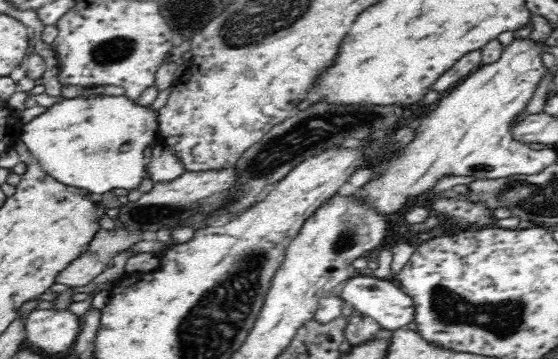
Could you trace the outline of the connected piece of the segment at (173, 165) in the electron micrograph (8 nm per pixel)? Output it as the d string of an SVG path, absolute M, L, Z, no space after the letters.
M161 143L152 144L152 156L146 163L146 170L153 176L154 184L175 180L185 172L181 159L173 155L169 147L161 146Z

